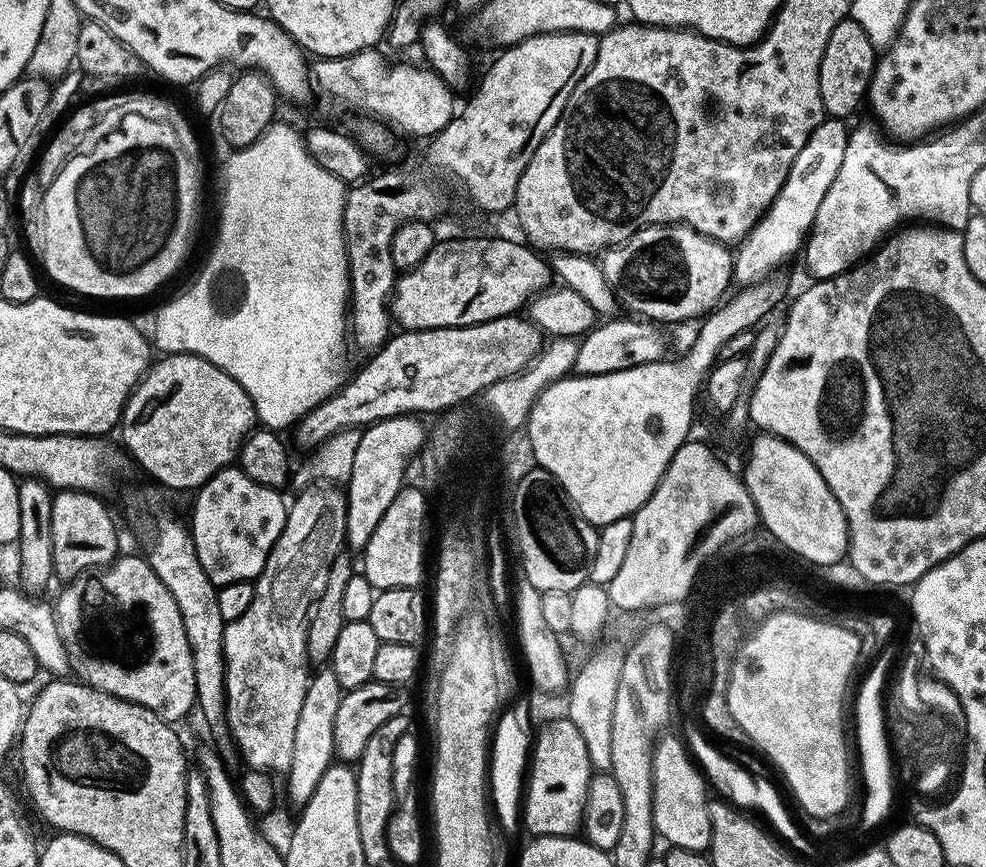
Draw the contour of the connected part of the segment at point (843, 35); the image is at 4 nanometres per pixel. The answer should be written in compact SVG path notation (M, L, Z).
M851 18L843 20L830 37L830 46L826 46L826 58L822 58L822 106L831 119L847 121L861 107L865 107L872 78L876 73L878 50L874 42L858 22Z

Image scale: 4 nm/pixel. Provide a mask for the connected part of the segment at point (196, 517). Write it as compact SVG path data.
M236 466L225 468L195 493L196 509L190 522L192 541L202 570L217 589L232 583L255 582L266 570L266 562L288 521L289 505L280 496L275 488L258 486L254 478Z

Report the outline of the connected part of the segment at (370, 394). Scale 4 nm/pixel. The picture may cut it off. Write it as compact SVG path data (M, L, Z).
M519 315L495 319L494 322L474 327L397 333L369 359L370 364L364 367L352 382L350 380L336 396L299 420L293 427L292 438L300 449L314 452L324 446L331 437L346 429L369 428L391 418L413 414L436 416L457 409L478 394L483 395L497 383L528 370L544 348L542 340L544 334L539 327Z

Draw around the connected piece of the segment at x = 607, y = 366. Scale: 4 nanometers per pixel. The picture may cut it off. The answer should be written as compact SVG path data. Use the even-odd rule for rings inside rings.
M634 318L622 319L599 325L581 341L578 360L574 366L577 375L605 376L622 373L638 366L661 363L665 359L666 338L655 323Z

